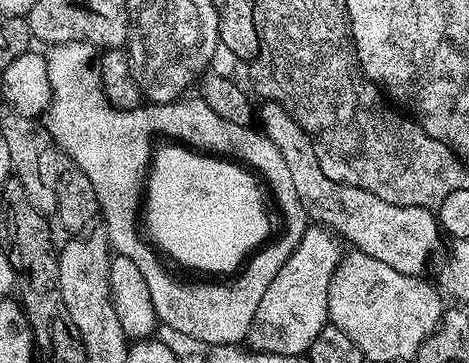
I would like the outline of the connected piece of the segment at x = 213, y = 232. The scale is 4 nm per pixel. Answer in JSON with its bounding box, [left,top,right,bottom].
[143,146,270,272]

